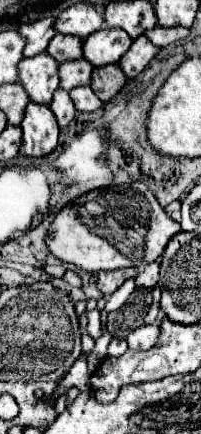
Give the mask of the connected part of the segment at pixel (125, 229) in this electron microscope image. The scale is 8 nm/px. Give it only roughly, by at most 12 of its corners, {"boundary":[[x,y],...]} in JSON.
{"boundary":[[145,184],[93,190],[51,224],[53,256],[141,270],[179,222]]}

